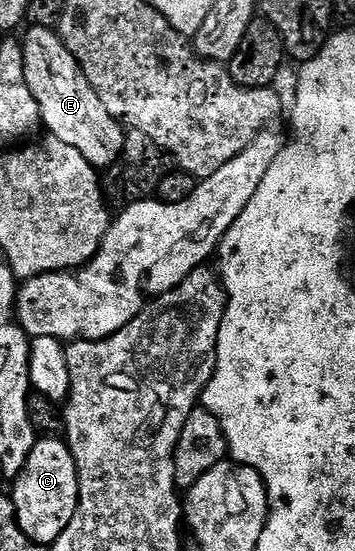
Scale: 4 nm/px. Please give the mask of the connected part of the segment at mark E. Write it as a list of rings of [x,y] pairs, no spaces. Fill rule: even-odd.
[[[27,28],[26,41],[21,42],[26,79],[34,90],[34,97],[42,112],[40,121],[50,128],[49,132],[58,137],[68,147],[76,147],[84,159],[99,171],[105,171],[113,165],[122,153],[124,129],[118,120],[110,114],[108,107],[100,103],[96,91],[88,83],[78,61],[68,51],[53,29]]]

